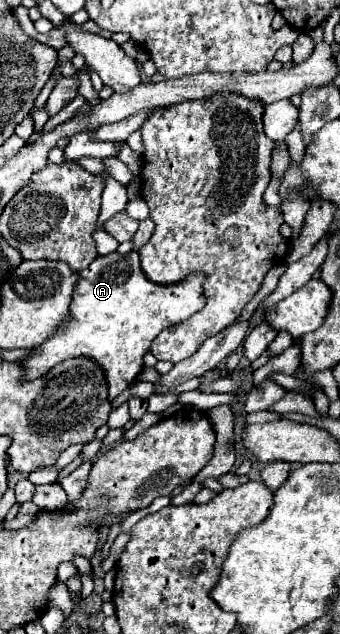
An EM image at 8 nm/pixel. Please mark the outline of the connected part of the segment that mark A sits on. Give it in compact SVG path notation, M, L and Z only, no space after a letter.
M130 251L128 255L110 253L96 257L78 273L78 283L70 303L70 319L56 329L56 335L40 343L40 347L30 349L30 355L20 361L24 367L24 381L46 375L54 365L66 359L88 357L104 371L108 383L108 401L112 401L140 375L144 367L142 357L150 351L152 339L164 327L182 323L204 307L206 299L202 295L202 285L204 275L200 273L184 279L182 283L166 287L148 281L142 273L140 255L136 251Z

